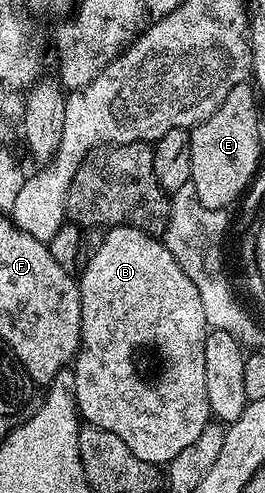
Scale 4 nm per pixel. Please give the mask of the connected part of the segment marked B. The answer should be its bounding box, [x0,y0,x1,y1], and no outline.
[70,228,212,466]

